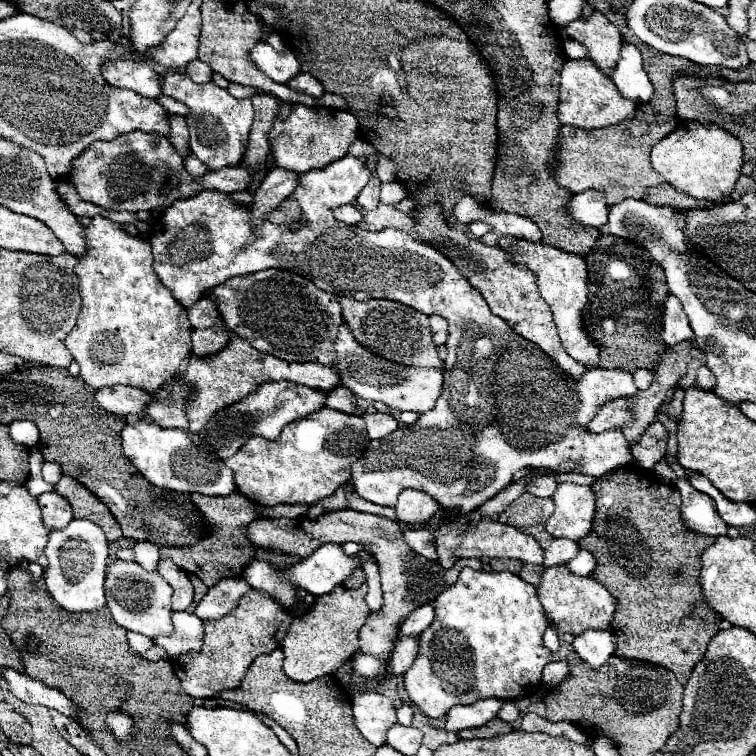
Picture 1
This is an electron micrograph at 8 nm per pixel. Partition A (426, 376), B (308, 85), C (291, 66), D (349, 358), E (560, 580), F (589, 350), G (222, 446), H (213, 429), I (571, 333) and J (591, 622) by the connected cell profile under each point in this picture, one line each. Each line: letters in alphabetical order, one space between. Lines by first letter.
A D
B
C
E J
F I
G H

